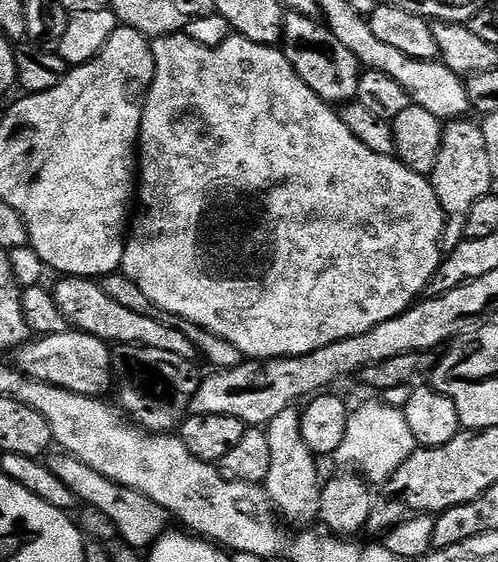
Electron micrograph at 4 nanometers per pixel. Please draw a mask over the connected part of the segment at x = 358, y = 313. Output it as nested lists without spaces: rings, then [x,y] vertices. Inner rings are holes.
[[[181,31],[169,33],[167,37],[157,37],[152,41],[152,54],[156,66],[154,67],[152,86],[149,87],[148,95],[142,106],[144,114],[140,120],[138,142],[138,204],[135,206],[134,216],[131,218],[130,228],[124,242],[124,263],[122,266],[124,276],[136,284],[138,291],[142,291],[142,295],[146,295],[146,299],[150,299],[150,303],[157,310],[161,309],[162,312],[169,313],[172,317],[181,317],[182,320],[189,321],[190,324],[197,325],[198,328],[205,329],[206,332],[213,333],[216,337],[221,337],[226,344],[233,345],[241,353],[241,358],[254,361],[270,361],[273,357],[301,357],[310,351],[330,347],[330,343],[338,343],[342,339],[362,335],[366,331],[378,327],[378,323],[386,323],[386,319],[394,319],[412,308],[421,294],[427,290],[442,260],[444,212],[438,203],[438,195],[434,191],[431,180],[423,173],[410,171],[410,167],[406,167],[395,156],[378,155],[374,151],[370,151],[370,147],[366,147],[361,141],[354,139],[354,135],[350,135],[350,127],[346,127],[346,123],[342,123],[339,112],[329,102],[314,95],[314,91],[310,91],[310,87],[306,87],[306,83],[302,83],[302,79],[298,79],[294,67],[286,59],[283,48],[254,43],[239,35],[230,35],[217,45],[205,43],[203,40],[201,40],[202,42],[195,41],[194,38],[187,37],[188,35],[187,32]]]

